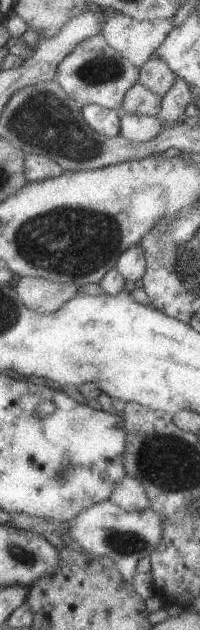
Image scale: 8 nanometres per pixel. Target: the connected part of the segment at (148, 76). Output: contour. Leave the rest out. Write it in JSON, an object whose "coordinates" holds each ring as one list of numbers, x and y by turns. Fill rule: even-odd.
{"coordinates":[[154,56,139,69,139,83,160,98,174,86,175,80,178,78,177,74,174,74,163,60]]}

